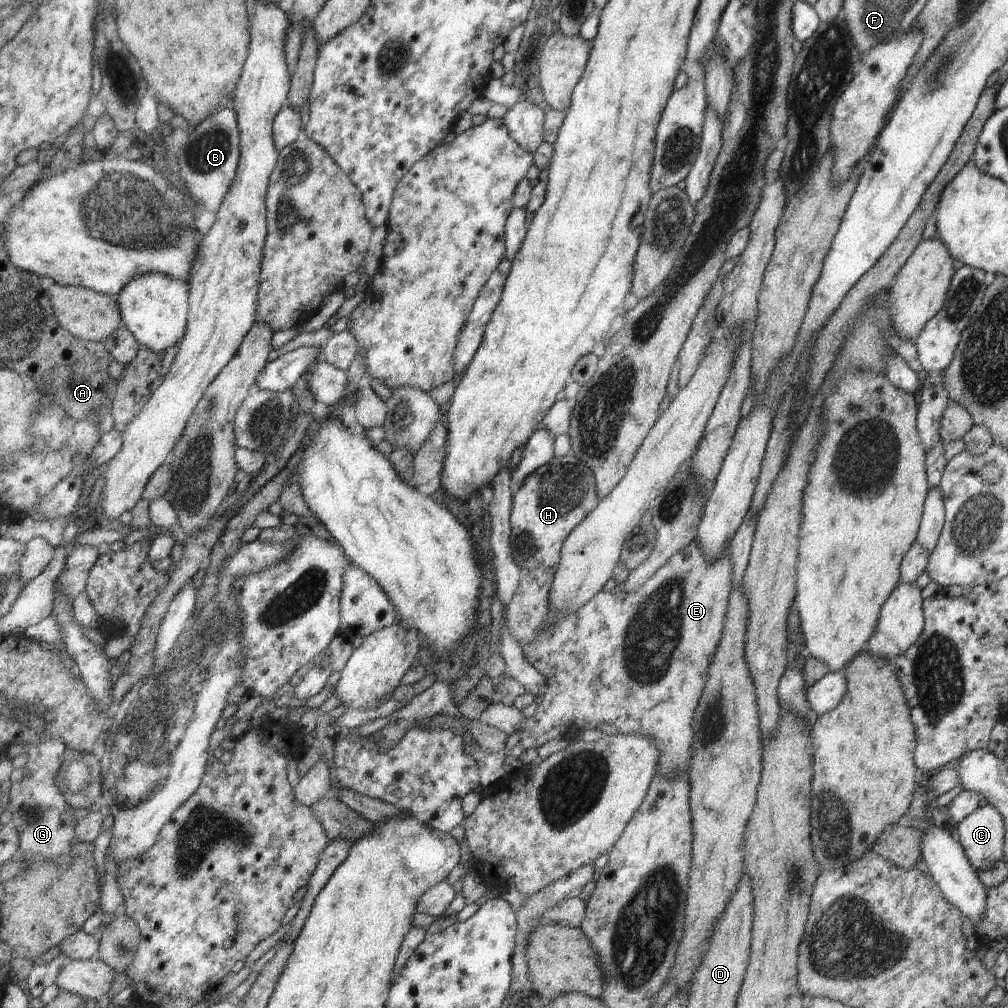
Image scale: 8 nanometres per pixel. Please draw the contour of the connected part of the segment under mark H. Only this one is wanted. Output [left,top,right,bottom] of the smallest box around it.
[511,452,599,568]

